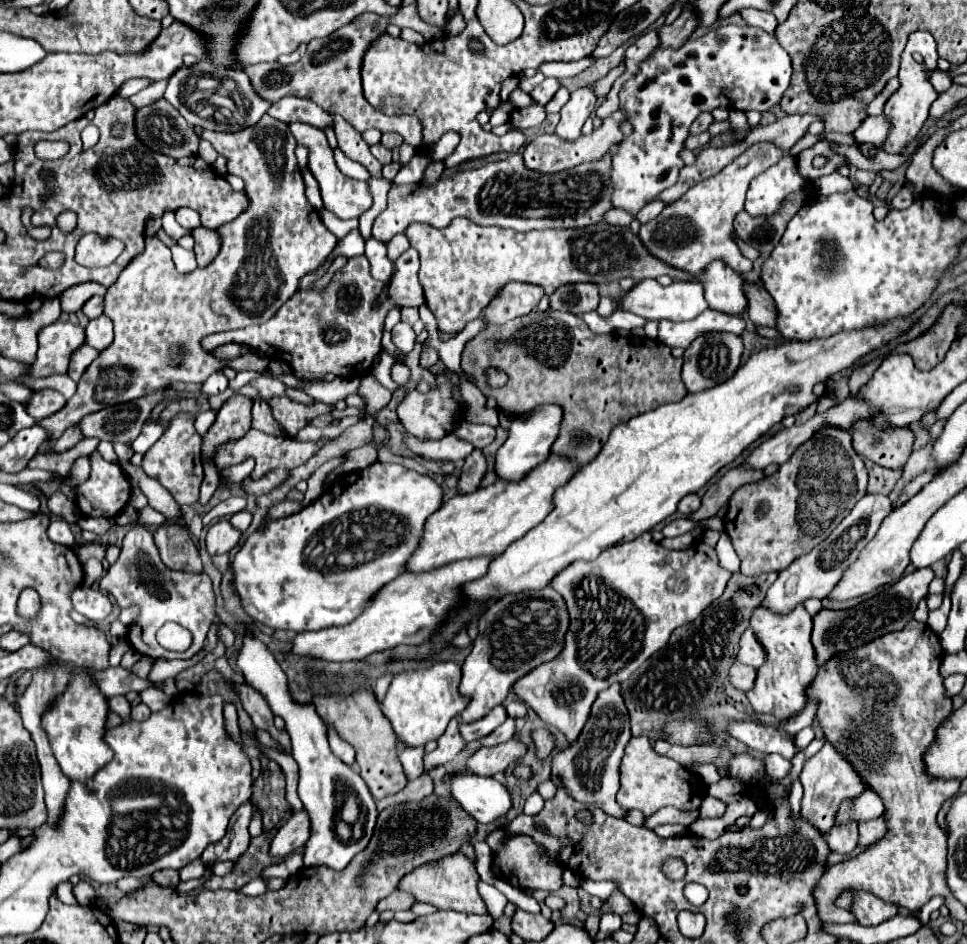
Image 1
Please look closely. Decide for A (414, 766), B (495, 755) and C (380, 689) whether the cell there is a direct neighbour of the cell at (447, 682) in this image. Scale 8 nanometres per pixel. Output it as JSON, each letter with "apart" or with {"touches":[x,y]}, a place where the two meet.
{"A":{"touches":[416,745]},"B":"apart","C":{"touches":[387,689]}}

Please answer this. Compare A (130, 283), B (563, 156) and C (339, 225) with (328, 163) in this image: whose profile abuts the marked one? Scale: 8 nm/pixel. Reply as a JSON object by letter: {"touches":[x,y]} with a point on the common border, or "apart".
{"A":{"touches":[292,134]},"B":"apart","C":{"touches":[337,216]}}

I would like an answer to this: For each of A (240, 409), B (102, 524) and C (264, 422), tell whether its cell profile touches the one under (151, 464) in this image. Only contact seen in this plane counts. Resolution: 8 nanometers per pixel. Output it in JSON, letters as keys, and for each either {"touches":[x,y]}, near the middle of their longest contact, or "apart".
{"A":{"touches":[200,449]},"B":"apart","C":"apart"}

